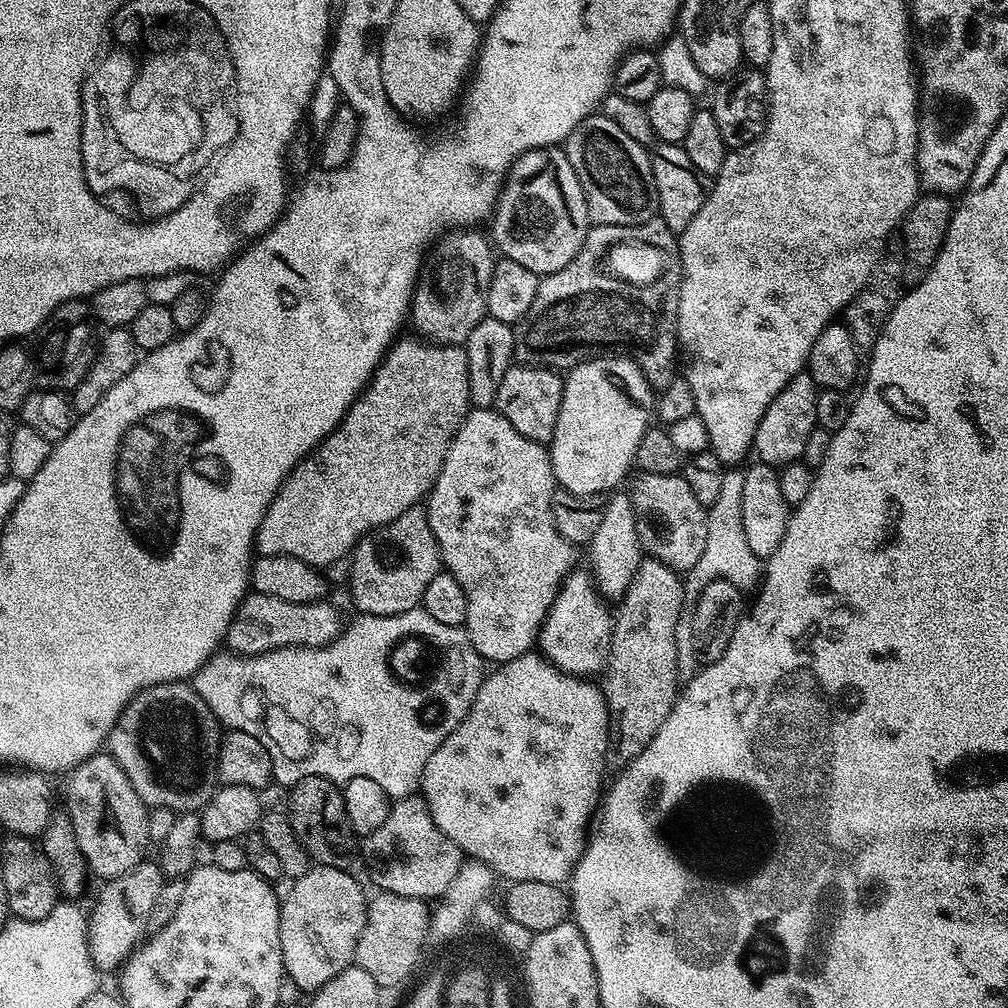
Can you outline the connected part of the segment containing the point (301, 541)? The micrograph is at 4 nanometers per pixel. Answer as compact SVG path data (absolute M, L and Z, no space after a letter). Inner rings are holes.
M397 339L385 352L367 388L350 406L339 426L284 479L256 532L257 553L290 555L312 568L325 570L343 556L345 559L369 532L394 522L394 518L417 507L431 492L448 448L470 411L468 363L459 344L404 339Z

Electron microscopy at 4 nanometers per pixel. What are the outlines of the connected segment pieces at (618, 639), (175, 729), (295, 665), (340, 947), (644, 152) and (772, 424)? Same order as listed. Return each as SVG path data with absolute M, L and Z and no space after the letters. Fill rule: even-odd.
M651 558L641 559L638 570L630 582L630 586L624 591L623 597L619 601L619 604L621 603L620 613L617 611L614 616L614 623L612 625L612 650L608 654L606 675L603 677L605 680L602 680L604 701L608 703L608 735L613 741L629 740L630 743L636 744L635 746L649 744L654 738L654 734L658 734L662 722L666 722L666 718L674 706L674 702L678 695L678 650L676 649L676 627L680 624L682 619L680 607L684 604L684 588L680 585L680 580L681 577L670 566L666 566L662 562L658 562Z
M188 682L152 684L144 688L124 707L106 741L107 751L126 774L130 786L149 809L168 808L177 814L203 809L218 787L216 759L220 757L222 725L216 715Z
M420 606L393 616L360 614L355 618L357 620L353 622L352 628L345 627L335 641L327 645L326 650L280 651L280 664L300 674L294 684L294 688L300 688L300 696L310 698L312 686L316 682L316 720L308 720L308 728L300 728L300 736L284 736L284 744L300 744L300 768L324 768L324 777L333 782L343 782L351 776L367 774L378 782L378 786L382 786L386 790L386 794L390 798L399 798L409 795L410 790L417 787L430 754L434 754L434 750L438 750L440 743L454 732L466 718L472 705L472 697L480 688L482 658L476 653L476 647L472 645L472 639L466 635L463 627L447 628L442 626L442 622L430 618L430 614L426 614L423 607Z
M322 864L309 868L306 874L291 881L292 889L283 893L280 906L280 941L282 942L282 962L287 976L298 982L305 994L317 992L334 974L346 970L356 959L358 938L362 926L368 921L369 897L364 896L364 888L351 876L351 871L332 868Z
M603 114L590 115L569 134L562 147L570 166L574 166L574 174L578 174L588 218L593 225L609 224L631 229L657 215L649 149L630 138L622 125Z
M805 370L797 372L782 386L780 393L768 403L768 409L758 422L754 441L754 456L761 464L783 466L797 463L806 450L806 438L818 427L816 423L816 393L818 385Z

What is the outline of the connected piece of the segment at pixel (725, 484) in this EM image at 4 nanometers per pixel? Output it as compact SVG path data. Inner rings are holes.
M740 470L725 471L722 478L722 491L718 498L707 509L708 525L706 526L706 550L698 558L692 569L691 579L700 580L701 585L712 580L724 580L739 586L741 589L755 589L762 580L762 560L750 550L746 542L746 530L742 526L742 482L744 473ZM737 471L737 472L736 472Z

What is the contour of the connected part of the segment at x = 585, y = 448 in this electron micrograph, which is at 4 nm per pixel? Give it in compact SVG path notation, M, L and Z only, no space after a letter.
M600 354L595 358L589 358L577 366L577 368L571 369L564 376L564 389L562 390L562 406L558 410L558 422L556 423L556 429L552 435L550 441L550 455L552 457L552 475L555 483L559 485L561 489L570 494L578 494L579 496L595 496L599 497L600 492L603 494L611 493L613 490L619 489L620 484L628 476L628 471L633 470L634 461L636 458L636 451L638 450L639 442L642 440L642 436L646 434L650 427L650 413L654 408L654 389L651 384L648 383L648 379L644 376L643 370L636 365L635 359L628 354Z

